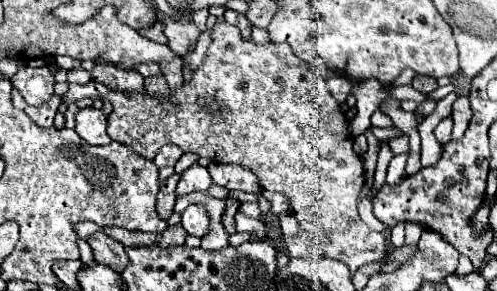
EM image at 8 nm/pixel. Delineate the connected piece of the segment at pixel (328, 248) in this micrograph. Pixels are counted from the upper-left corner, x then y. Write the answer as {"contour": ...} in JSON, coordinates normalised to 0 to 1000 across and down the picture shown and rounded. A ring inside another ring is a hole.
{"contour":[[[437,72],[425,100],[425,155],[408,216],[384,251],[384,271],[360,306],[348,306],[336,340],[280,313],[219,313],[219,299],[191,278],[179,292],[139,292],[139,313],[123,340],[131,361],[143,361],[163,333],[219,347],[227,361],[227,388],[219,395],[219,471],[264,498],[268,519],[292,546],[308,546],[332,491],[352,491],[372,526],[392,526],[437,560],[481,560],[517,601],[521,636],[533,656],[569,663],[584,698],[577,732],[586,732],[602,766],[598,814],[569,808],[581,890],[654,876],[690,890],[702,924],[714,931],[742,897],[775,883],[775,801],[742,787],[718,739],[718,691],[734,636],[734,588],[730,546],[710,519],[698,402],[686,381],[686,361],[658,313],[654,271],[626,244],[614,210],[598,203],[581,155],[517,155],[489,134],[477,93]]]}

